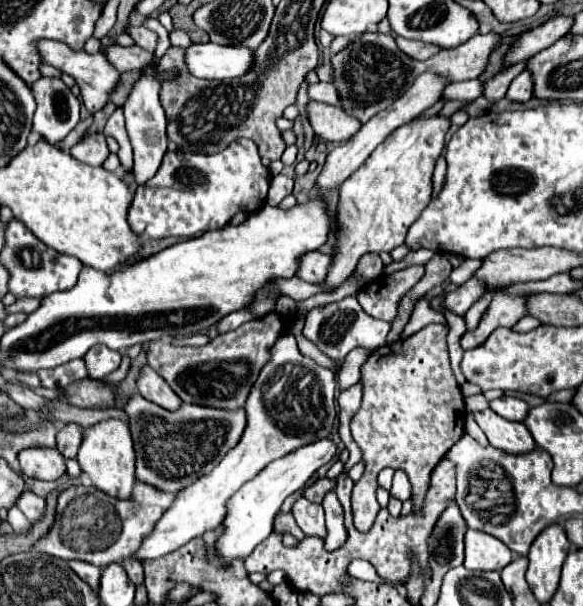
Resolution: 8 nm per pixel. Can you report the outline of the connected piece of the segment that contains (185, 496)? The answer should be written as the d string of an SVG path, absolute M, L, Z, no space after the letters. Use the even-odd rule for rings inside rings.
M289 332L279 336L269 354L271 360L261 370L245 404L247 426L241 440L209 474L179 492L173 506L161 516L155 530L137 550L137 560L161 558L187 544L191 538L215 530L217 524L221 524L221 516L225 516L225 502L237 492L237 488L253 480L253 476L257 476L269 462L331 434L337 418L335 372L303 356Z

